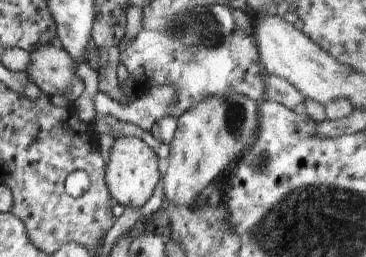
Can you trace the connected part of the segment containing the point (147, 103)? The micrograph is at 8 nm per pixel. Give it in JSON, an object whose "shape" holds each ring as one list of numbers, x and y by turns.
{"shape":[[171,86,154,87,149,91,140,91,129,104,119,103,98,91,94,98,94,110,104,116,114,116,116,120,139,126,152,131,154,125,165,116,167,106,175,99,175,90]]}

